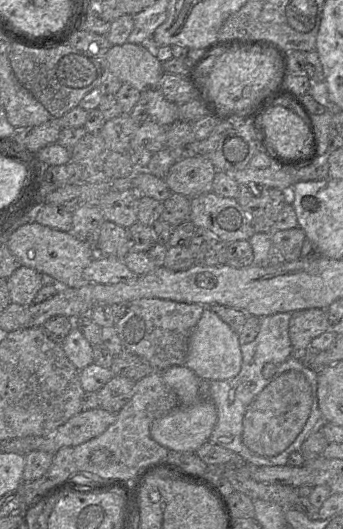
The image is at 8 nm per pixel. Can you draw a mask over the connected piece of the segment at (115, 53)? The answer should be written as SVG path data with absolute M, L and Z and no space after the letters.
M125 42L112 45L103 57L102 64L122 83L140 92L158 89L163 74L162 62L150 44Z

